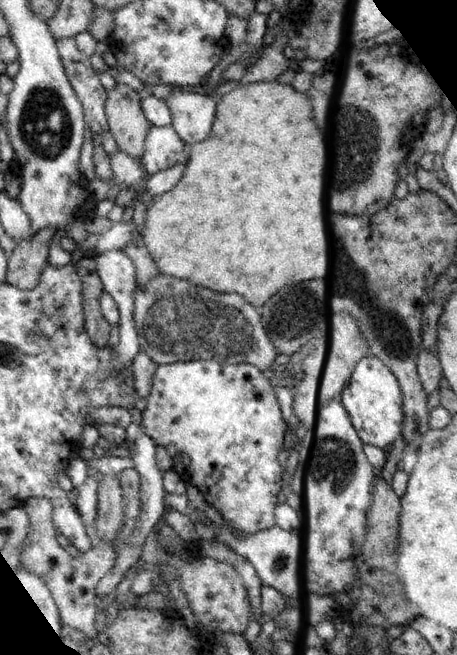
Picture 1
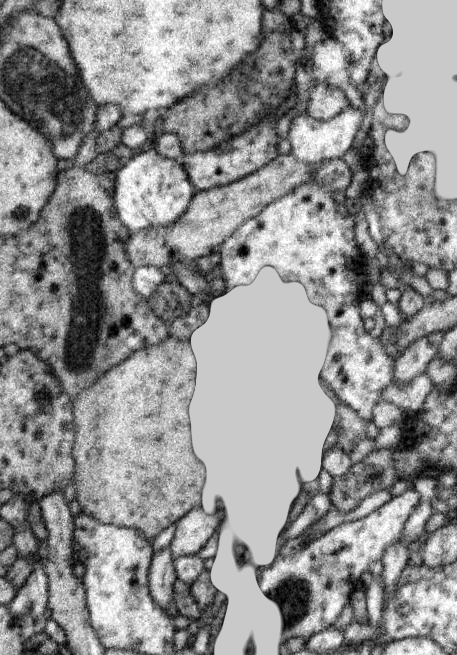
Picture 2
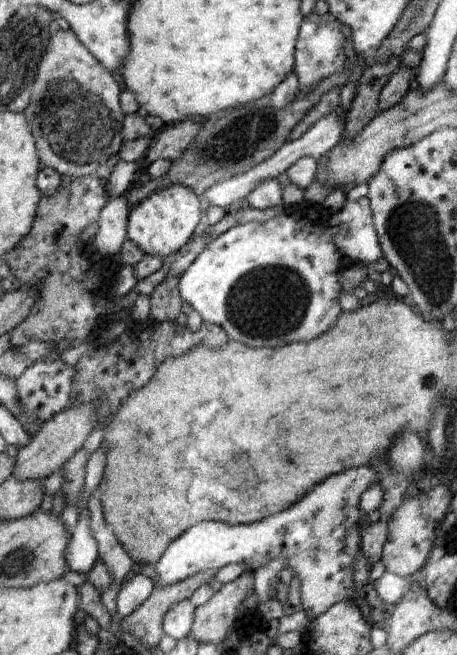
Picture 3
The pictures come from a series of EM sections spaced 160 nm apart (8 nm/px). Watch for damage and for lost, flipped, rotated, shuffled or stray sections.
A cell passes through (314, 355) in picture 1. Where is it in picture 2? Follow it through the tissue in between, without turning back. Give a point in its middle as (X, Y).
(216, 214)

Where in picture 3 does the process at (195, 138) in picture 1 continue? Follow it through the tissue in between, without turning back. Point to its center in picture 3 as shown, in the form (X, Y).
(178, 623)

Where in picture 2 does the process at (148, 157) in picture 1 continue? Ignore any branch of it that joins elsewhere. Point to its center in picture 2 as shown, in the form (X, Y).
(193, 532)

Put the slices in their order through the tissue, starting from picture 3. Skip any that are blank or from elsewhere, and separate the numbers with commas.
3, 2, 1

